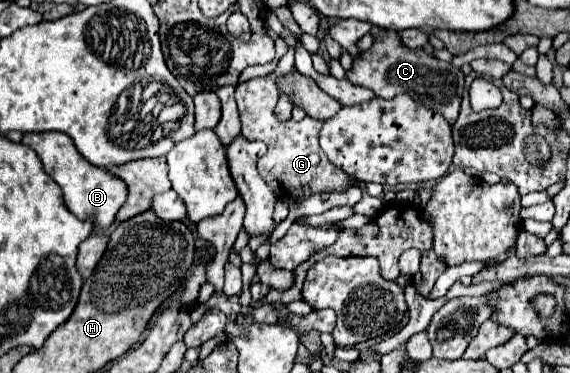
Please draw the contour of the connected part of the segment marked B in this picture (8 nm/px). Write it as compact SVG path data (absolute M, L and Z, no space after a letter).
M59 131L51 133L29 133L23 137L23 143L29 145L39 159L43 161L45 171L55 179L55 183L63 189L67 209L79 219L91 219L95 229L107 229L113 225L119 207L125 203L127 185L123 179L111 175L107 169L91 165L73 145L71 137Z

